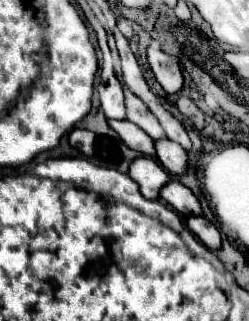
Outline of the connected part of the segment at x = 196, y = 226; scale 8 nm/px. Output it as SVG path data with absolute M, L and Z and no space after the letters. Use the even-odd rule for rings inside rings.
M190 217L188 221L188 229L212 251L218 251L218 247L222 245L220 239L220 231L206 219L206 217Z

